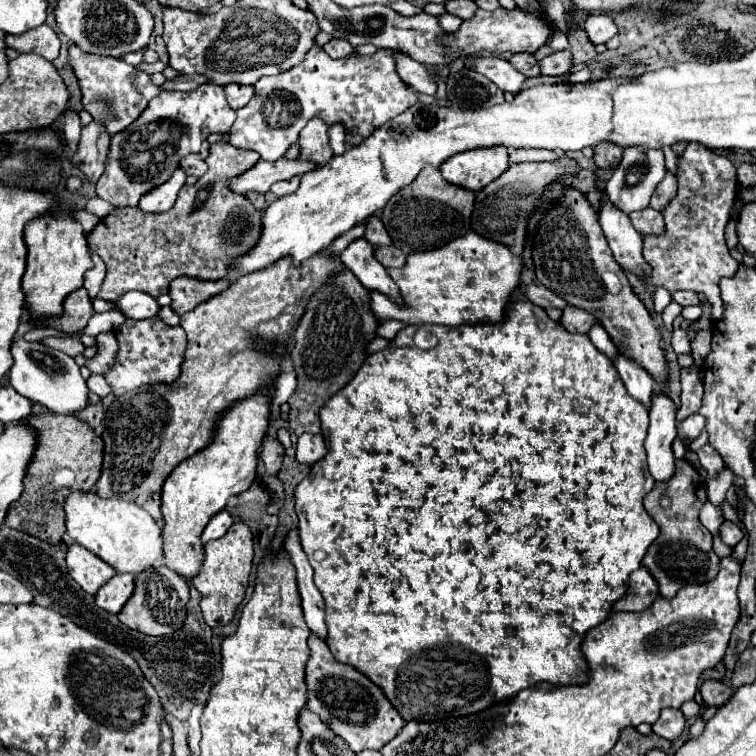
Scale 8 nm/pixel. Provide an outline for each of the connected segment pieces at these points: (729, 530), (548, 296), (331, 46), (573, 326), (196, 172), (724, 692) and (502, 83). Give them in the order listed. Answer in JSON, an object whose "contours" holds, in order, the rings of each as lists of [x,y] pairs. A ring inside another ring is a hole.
{"contours":[[[[725,521],[723,527],[721,527],[721,539],[723,539],[723,543],[727,543],[729,547],[735,547],[735,545],[743,539],[743,529],[739,527],[739,531],[737,531],[737,523]]],[[[519,285],[519,289],[525,293],[525,297],[531,301],[531,303],[537,303],[539,307],[557,307],[557,309],[563,309],[567,303],[557,297],[555,293],[551,293],[549,289],[545,289],[543,285]]],[[[333,37],[333,39],[331,39],[323,49],[327,51],[327,55],[331,55],[331,57],[335,57],[335,59],[353,53],[351,43],[347,43],[347,39],[339,39],[339,37]]],[[[567,305],[563,309],[563,317],[561,317],[561,323],[567,327],[567,331],[571,333],[587,333],[593,323],[595,323],[595,315],[589,315],[587,311],[581,311],[577,307],[571,307]]],[[[199,153],[183,157],[181,163],[179,163],[179,167],[181,167],[187,175],[193,175],[193,177],[201,177],[201,175],[207,171],[207,163],[201,159]]],[[[705,681],[701,685],[701,695],[709,707],[721,707],[733,697],[733,689],[721,681]]],[[[491,55],[491,57],[479,57],[467,69],[479,71],[487,79],[491,79],[499,89],[511,91],[511,93],[519,93],[521,87],[523,87],[523,81],[525,81],[523,73],[519,73],[509,61],[505,61],[501,57],[495,57],[495,55]]]]}

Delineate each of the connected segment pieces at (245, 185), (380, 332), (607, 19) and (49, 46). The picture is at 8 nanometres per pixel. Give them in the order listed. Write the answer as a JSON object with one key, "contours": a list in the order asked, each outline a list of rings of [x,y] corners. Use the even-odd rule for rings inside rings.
{"contours":[[[[277,159],[277,161],[257,161],[249,171],[231,177],[229,187],[237,195],[247,195],[249,191],[255,193],[267,193],[269,187],[277,181],[291,179],[295,175],[303,175],[307,171],[313,171],[317,165],[311,161],[299,161],[299,159]]],[[[385,321],[380,325],[376,331],[378,337],[383,337],[388,340],[392,340],[395,335],[405,327],[404,323],[400,321]]],[[[591,15],[587,23],[583,23],[583,29],[587,31],[591,43],[607,43],[613,35],[617,35],[617,25],[611,15]]],[[[45,23],[23,35],[7,35],[5,43],[19,53],[37,53],[47,61],[53,61],[59,55],[59,37]]]]}

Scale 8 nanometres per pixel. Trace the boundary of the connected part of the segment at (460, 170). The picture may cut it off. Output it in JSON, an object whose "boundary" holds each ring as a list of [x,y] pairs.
{"boundary":[[[481,147],[479,151],[463,151],[463,155],[453,155],[443,163],[441,175],[455,185],[461,185],[471,191],[481,191],[485,185],[489,185],[493,179],[497,179],[501,173],[505,173],[509,167],[509,153],[505,147]]]}

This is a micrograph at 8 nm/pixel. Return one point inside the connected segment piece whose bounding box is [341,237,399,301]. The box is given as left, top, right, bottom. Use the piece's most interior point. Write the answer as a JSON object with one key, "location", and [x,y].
{"location":[358,256]}

